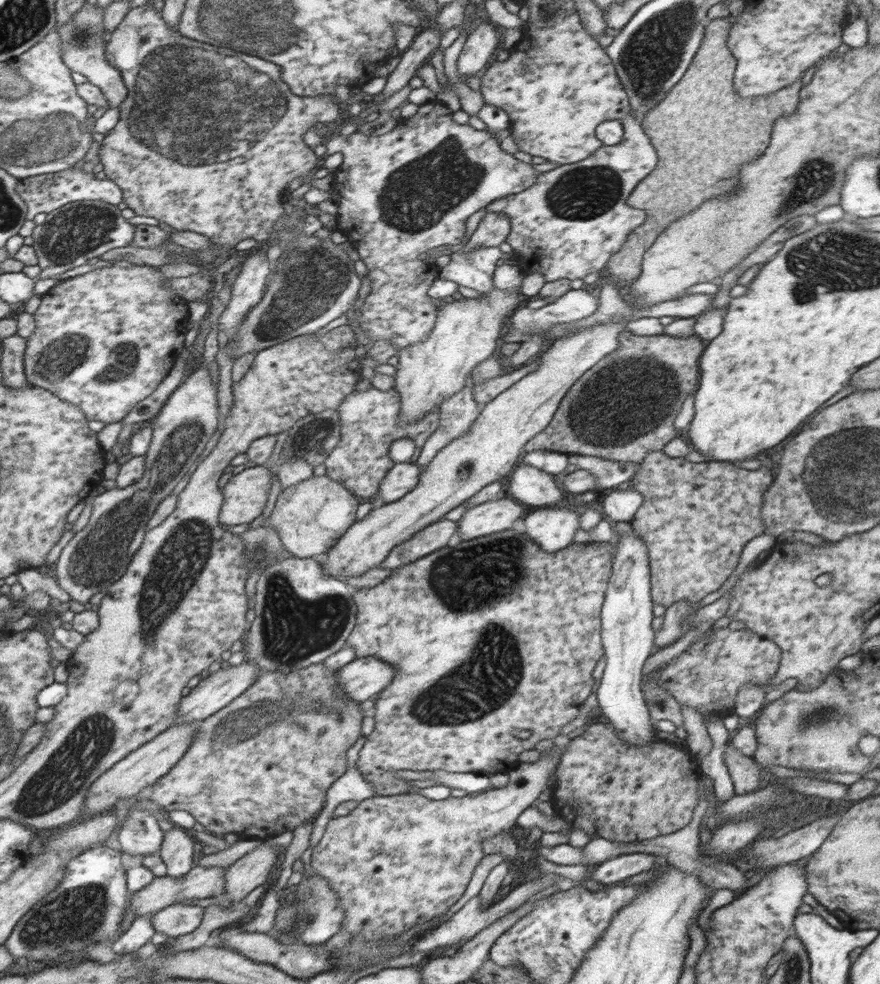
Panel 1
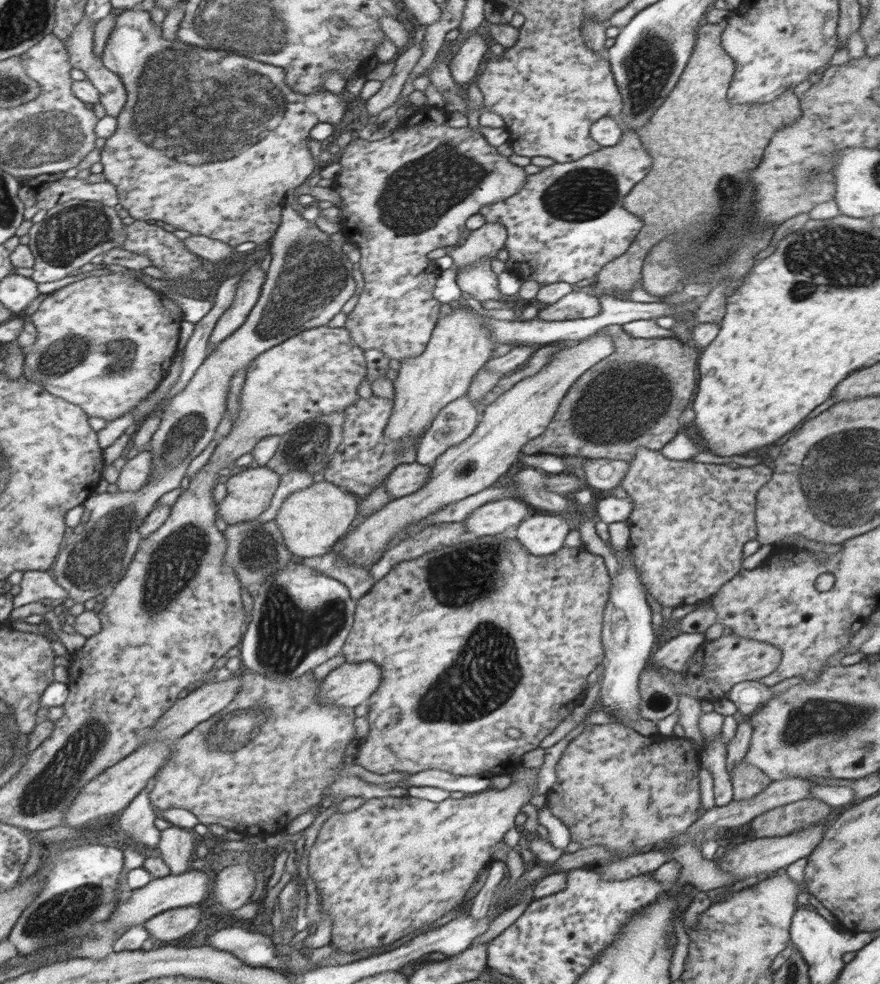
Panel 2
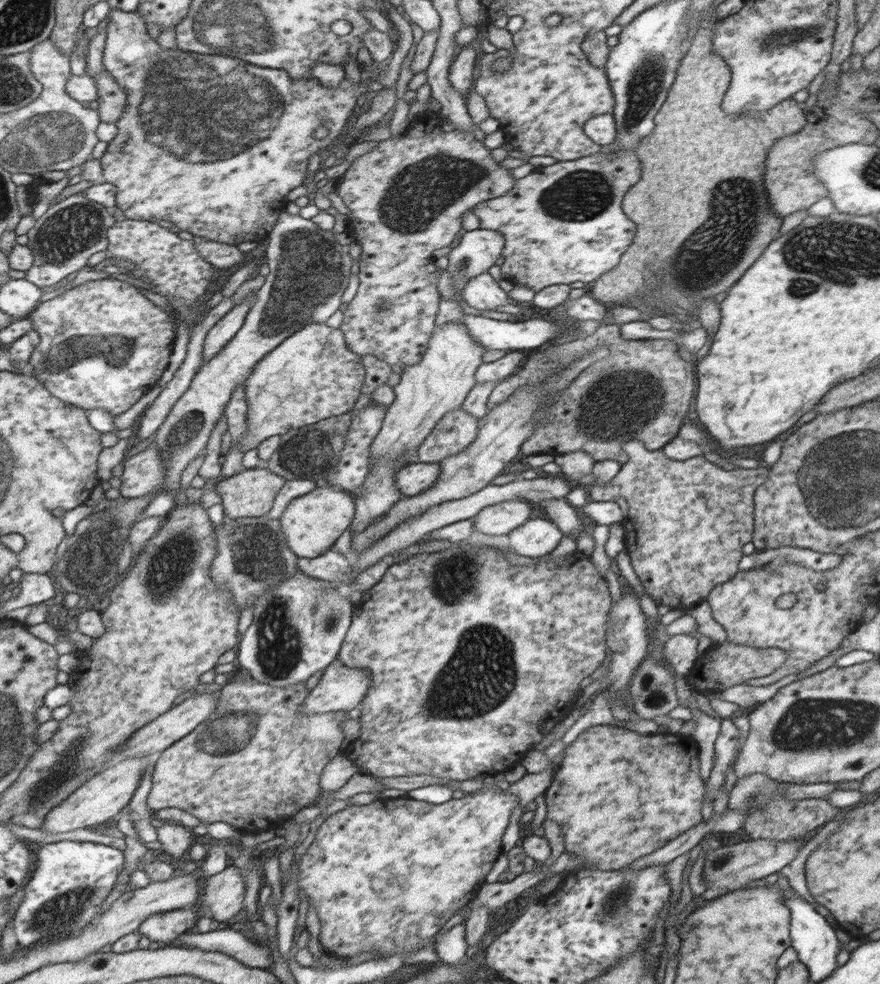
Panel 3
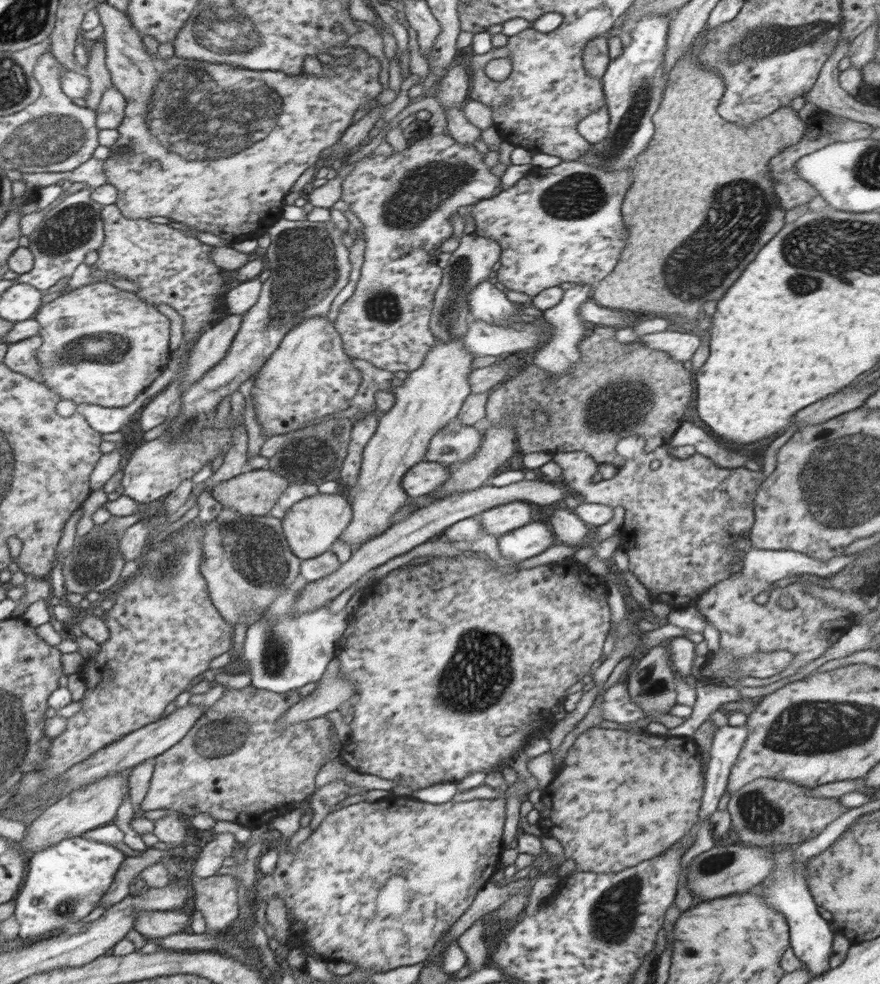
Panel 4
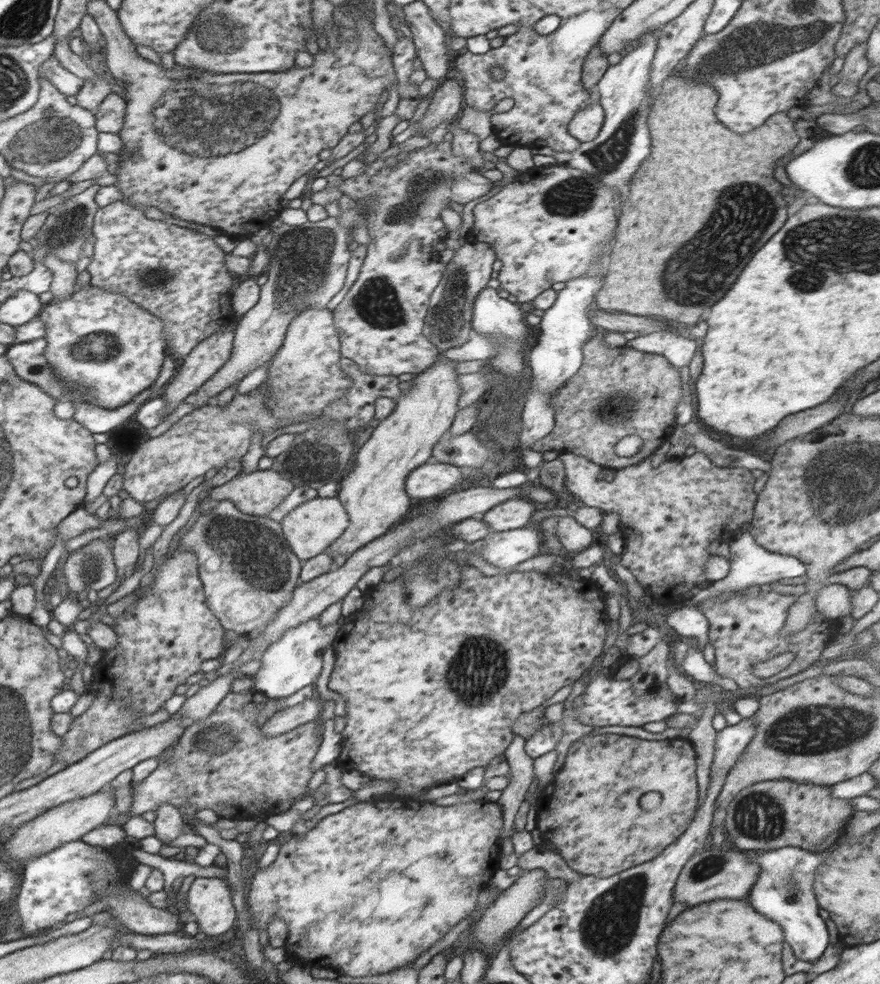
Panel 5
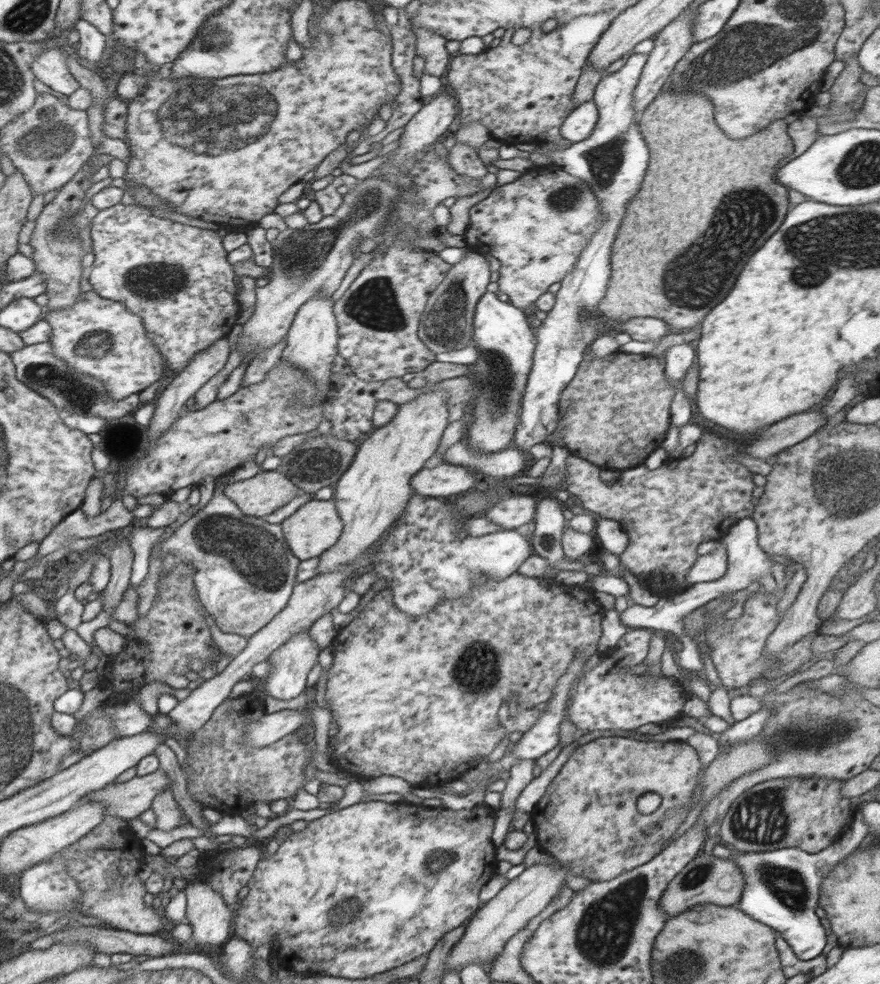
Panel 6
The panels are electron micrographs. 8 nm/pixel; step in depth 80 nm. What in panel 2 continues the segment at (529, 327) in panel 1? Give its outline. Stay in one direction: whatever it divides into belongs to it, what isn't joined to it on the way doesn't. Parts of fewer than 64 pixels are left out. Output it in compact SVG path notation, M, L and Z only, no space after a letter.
M572 291L554 304L542 306L536 318L545 321L592 318L601 309L600 299L593 291Z

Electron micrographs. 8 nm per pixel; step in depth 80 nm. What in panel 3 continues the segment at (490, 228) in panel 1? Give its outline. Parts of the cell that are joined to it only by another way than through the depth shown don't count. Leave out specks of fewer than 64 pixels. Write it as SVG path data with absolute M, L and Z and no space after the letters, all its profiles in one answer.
M485 228L466 231L459 241L447 255L449 265L445 269L456 294L461 294L471 278L488 272L503 256L505 245L504 237L499 232Z

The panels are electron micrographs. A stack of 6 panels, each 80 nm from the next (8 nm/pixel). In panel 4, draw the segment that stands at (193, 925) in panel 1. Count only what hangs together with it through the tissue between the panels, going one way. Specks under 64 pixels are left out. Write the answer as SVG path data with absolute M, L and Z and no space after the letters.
M144 910L136 916L133 928L145 938L158 940L186 931L192 919L179 910Z

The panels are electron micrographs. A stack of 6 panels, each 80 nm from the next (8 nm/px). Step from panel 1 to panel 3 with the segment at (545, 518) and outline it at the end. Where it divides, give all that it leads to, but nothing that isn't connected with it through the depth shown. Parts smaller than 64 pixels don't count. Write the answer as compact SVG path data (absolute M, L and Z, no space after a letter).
M528 519L508 534L506 549L533 559L548 555L562 540L562 531L552 521Z

